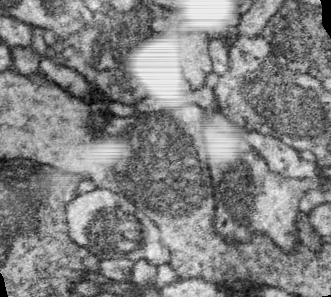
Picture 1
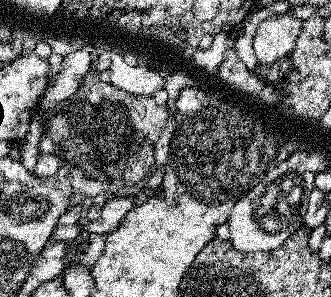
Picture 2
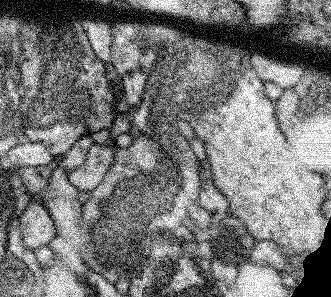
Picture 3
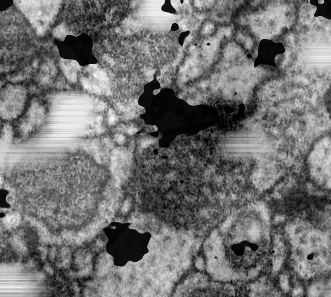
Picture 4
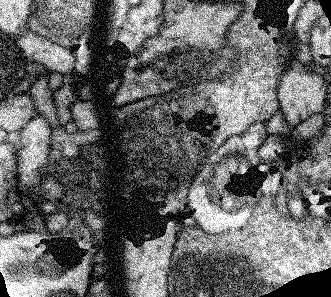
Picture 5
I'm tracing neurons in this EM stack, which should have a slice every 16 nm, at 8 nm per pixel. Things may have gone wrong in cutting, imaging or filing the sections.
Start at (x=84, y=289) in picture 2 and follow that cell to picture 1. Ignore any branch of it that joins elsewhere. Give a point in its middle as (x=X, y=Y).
(x=0, y=58)

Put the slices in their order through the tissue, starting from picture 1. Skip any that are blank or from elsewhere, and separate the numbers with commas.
1, 5, 2, 3, 4

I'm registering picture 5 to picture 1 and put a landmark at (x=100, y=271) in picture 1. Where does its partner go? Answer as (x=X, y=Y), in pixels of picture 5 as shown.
(x=274, y=191)

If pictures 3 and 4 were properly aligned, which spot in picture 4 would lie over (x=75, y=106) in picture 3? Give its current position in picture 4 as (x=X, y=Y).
(x=128, y=78)

